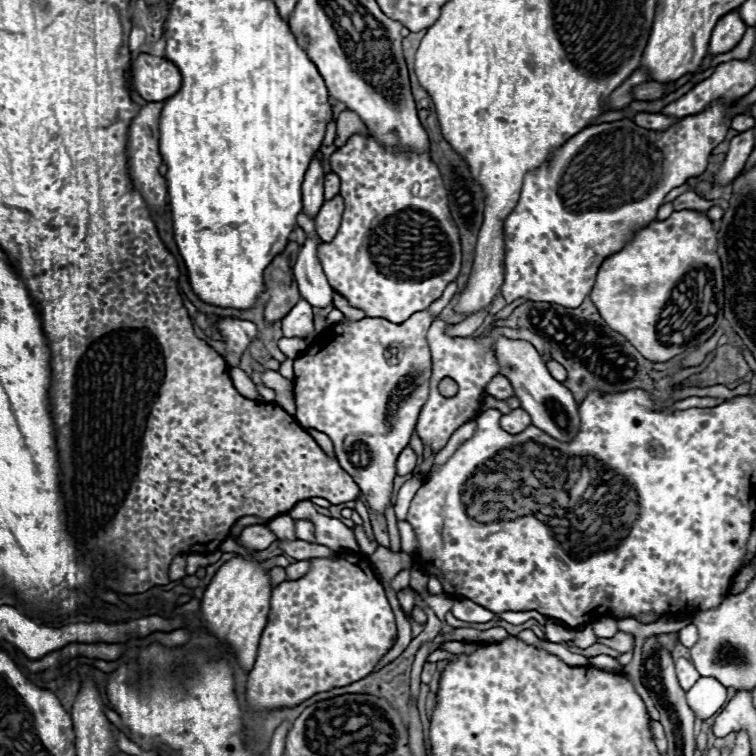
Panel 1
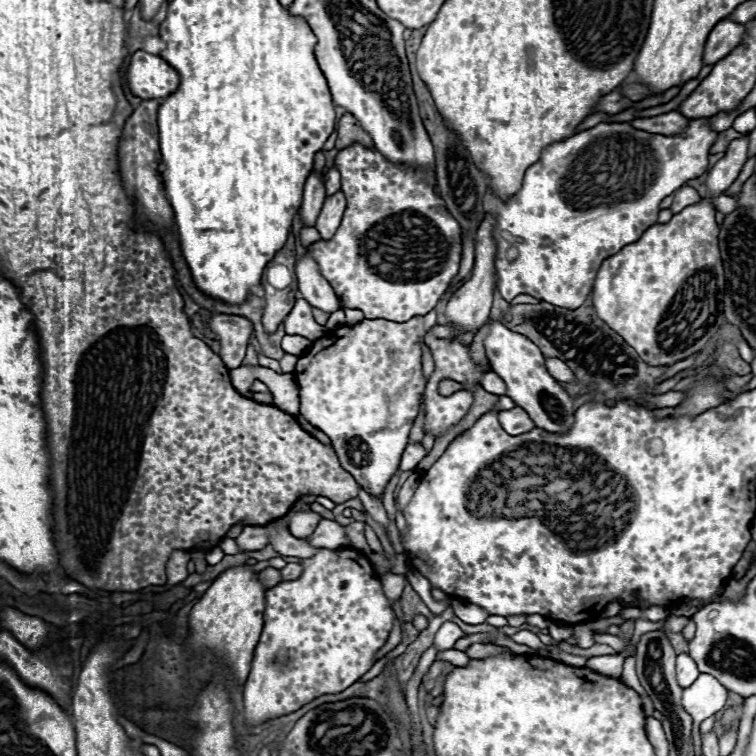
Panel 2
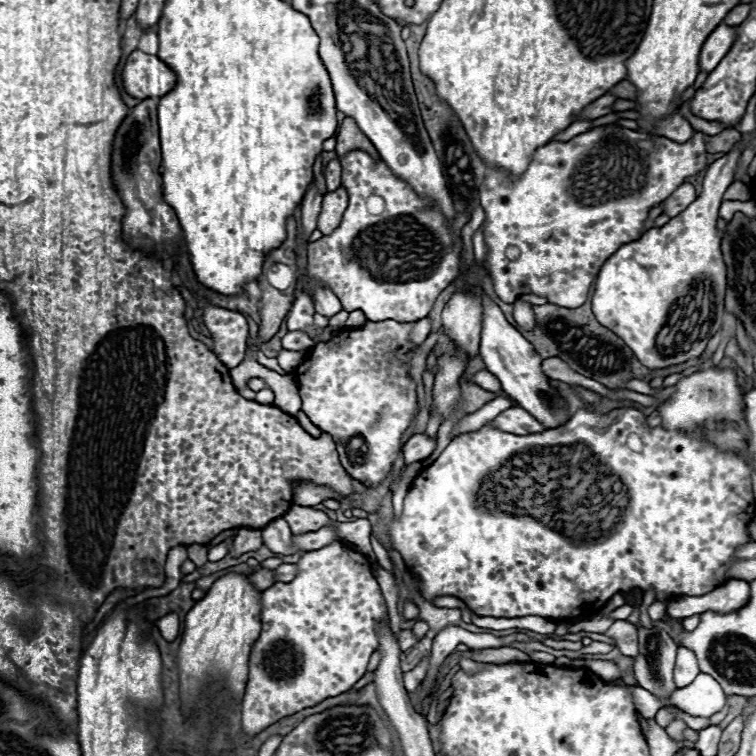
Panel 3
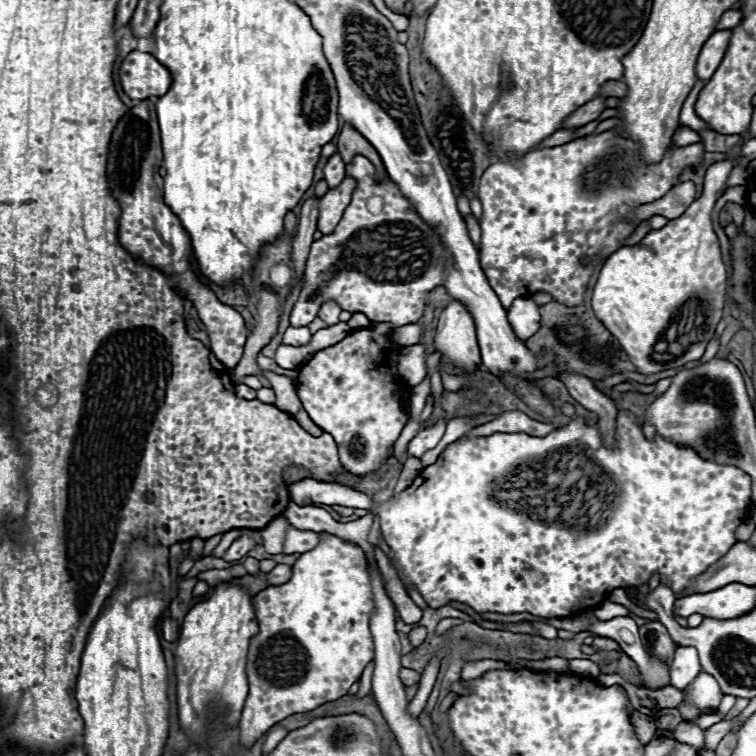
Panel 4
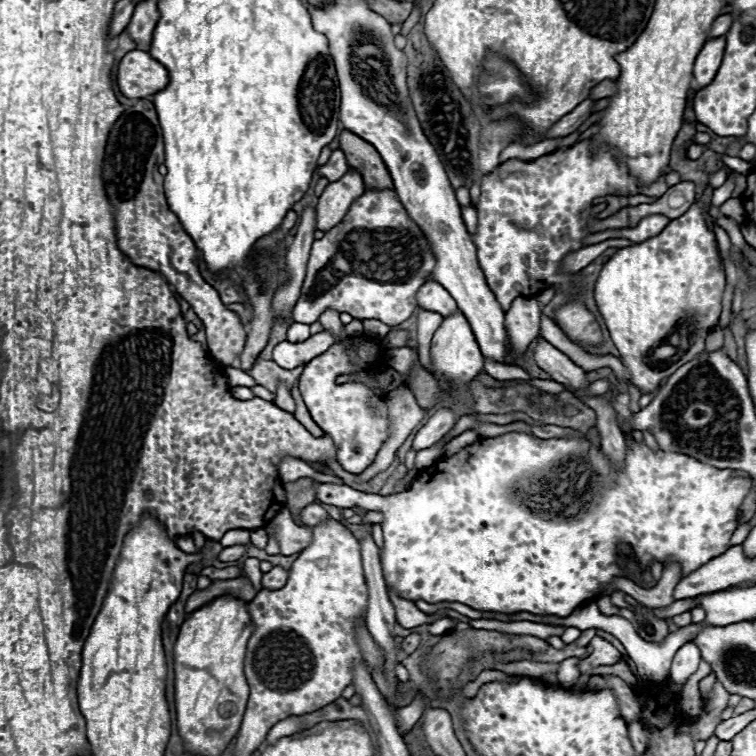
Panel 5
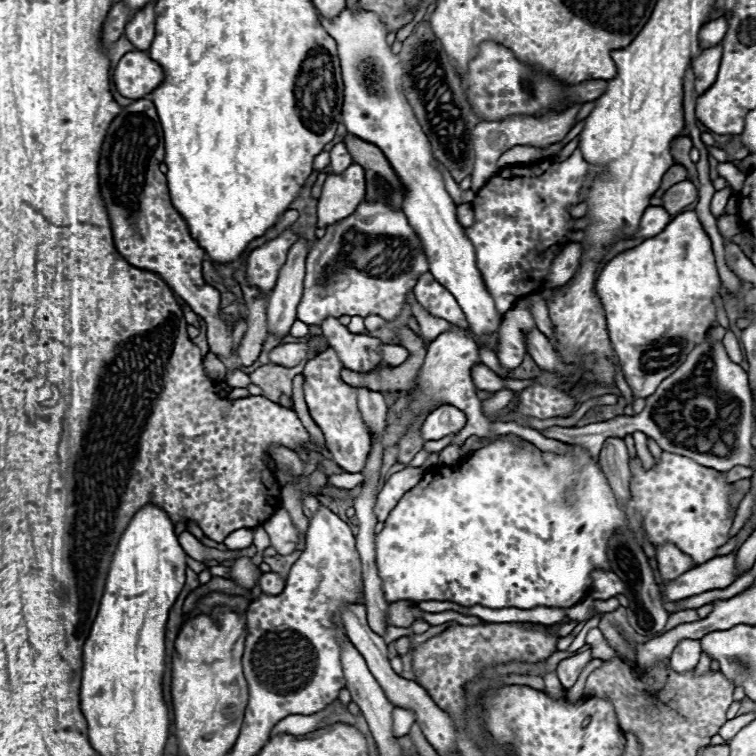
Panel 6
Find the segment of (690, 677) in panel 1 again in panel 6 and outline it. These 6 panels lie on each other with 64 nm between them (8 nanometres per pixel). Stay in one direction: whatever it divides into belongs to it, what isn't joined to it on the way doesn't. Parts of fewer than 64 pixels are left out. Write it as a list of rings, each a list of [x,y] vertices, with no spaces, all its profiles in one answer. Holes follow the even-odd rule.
[[[680,640],[670,656],[670,664],[678,672],[690,672],[696,668],[700,654],[702,654],[700,640]]]

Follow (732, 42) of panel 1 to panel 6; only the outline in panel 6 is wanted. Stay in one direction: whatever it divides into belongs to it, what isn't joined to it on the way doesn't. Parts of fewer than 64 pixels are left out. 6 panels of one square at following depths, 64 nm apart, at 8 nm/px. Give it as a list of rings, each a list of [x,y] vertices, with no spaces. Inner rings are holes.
[[[722,44],[704,50],[704,52],[692,62],[692,68],[694,68],[694,74],[696,74],[694,90],[696,90],[698,96],[704,94],[704,92],[714,84],[716,74],[718,74],[718,68],[720,68],[720,58],[722,58]]]

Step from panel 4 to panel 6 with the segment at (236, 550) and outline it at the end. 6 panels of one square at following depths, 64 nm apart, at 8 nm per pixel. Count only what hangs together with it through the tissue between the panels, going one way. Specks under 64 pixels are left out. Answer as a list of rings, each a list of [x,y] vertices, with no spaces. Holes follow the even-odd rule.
[[[188,531],[182,532],[178,536],[178,541],[187,555],[200,562],[205,560],[222,562],[222,560],[228,560],[228,558],[232,558],[236,554],[232,550],[220,551],[214,548],[207,548]]]

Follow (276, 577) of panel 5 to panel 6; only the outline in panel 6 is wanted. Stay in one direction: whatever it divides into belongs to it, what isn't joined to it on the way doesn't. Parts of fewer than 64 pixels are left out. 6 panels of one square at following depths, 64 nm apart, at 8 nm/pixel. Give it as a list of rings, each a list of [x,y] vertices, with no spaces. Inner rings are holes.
[[[266,572],[260,578],[260,588],[262,588],[264,594],[276,596],[276,594],[280,594],[284,590],[284,580],[276,572]]]

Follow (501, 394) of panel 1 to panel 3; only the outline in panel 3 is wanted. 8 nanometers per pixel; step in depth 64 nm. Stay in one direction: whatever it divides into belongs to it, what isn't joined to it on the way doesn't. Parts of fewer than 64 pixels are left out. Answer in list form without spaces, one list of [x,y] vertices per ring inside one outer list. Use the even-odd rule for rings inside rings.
[[[480,370],[480,372],[476,372],[472,381],[476,382],[478,386],[482,386],[484,390],[490,390],[490,392],[498,392],[498,390],[502,388],[500,382],[498,382],[498,380],[488,372],[488,370]]]

